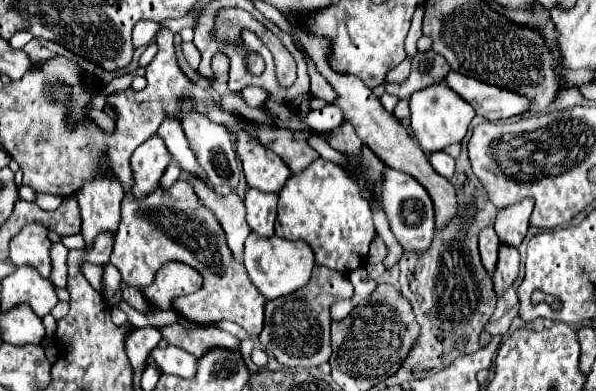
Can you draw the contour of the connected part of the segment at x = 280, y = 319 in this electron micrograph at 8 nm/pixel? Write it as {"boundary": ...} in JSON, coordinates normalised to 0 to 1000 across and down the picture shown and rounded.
{"boundary":[[[529,675],[525,706],[512,737],[492,747],[488,757],[475,757],[465,767],[451,767],[445,777],[445,834],[435,854],[438,885],[465,916],[475,936],[535,936],[555,916],[555,783],[569,767],[582,767],[592,757],[592,726],[582,701],[562,696],[555,685],[542,685]]]}

